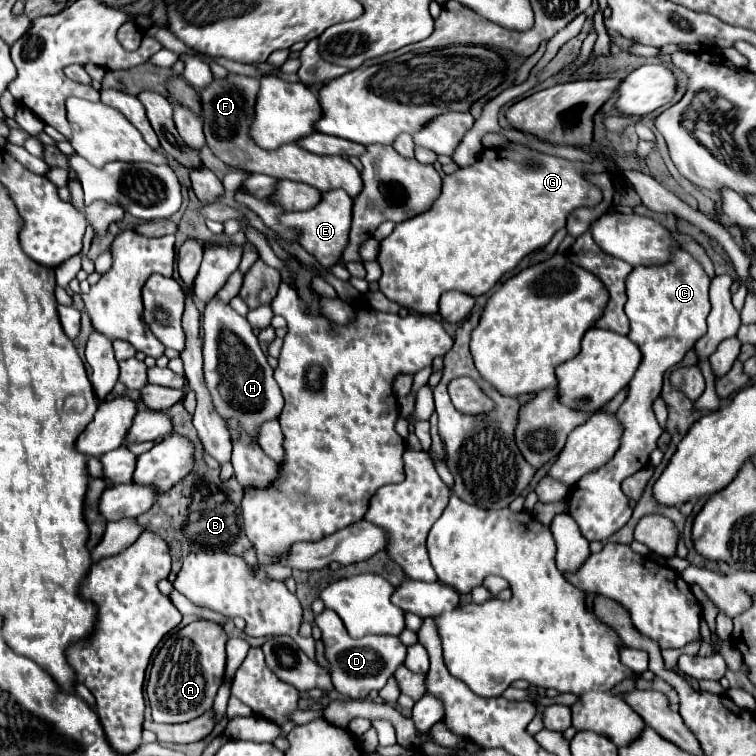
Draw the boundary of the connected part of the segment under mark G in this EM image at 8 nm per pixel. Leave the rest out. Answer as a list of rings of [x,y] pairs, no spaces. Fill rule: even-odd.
[[[512,143],[510,151],[486,149],[484,157],[480,157],[474,165],[458,169],[456,173],[442,179],[442,191],[428,211],[398,223],[394,231],[380,241],[380,291],[388,299],[420,315],[438,313],[438,299],[446,291],[460,291],[472,297],[484,295],[504,273],[512,271],[526,255],[546,247],[554,233],[566,225],[566,215],[570,211],[578,207],[594,207],[602,201],[600,189],[582,179],[582,171],[602,173],[608,165],[612,163],[604,161],[602,157],[596,157],[594,163],[586,165],[558,159],[552,155],[542,155],[516,143]]]

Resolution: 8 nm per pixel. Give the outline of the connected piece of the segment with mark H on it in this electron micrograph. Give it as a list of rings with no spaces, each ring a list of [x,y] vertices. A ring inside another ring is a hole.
[[[212,299],[202,315],[202,329],[204,381],[212,395],[214,409],[224,419],[232,441],[240,439],[240,435],[248,435],[250,441],[256,443],[262,423],[278,419],[284,405],[280,387],[272,377],[272,367],[268,365],[266,355],[260,349],[260,343],[252,333],[250,323],[242,315],[238,315],[230,305]],[[232,419],[238,421],[240,429],[228,425],[228,421]]]

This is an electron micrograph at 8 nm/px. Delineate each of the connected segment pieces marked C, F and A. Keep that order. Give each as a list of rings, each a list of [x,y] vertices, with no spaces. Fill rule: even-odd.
[[[676,249],[672,261],[664,265],[634,267],[626,279],[626,315],[630,321],[628,338],[640,347],[642,363],[630,381],[626,401],[616,411],[616,419],[622,425],[620,449],[604,467],[582,477],[566,497],[568,515],[578,523],[580,533],[588,541],[608,539],[612,533],[622,529],[632,515],[628,497],[622,493],[620,483],[648,465],[648,457],[654,451],[658,437],[662,435],[662,429],[652,411],[652,403],[656,397],[660,397],[664,373],[678,365],[694,347],[694,343],[706,333],[706,317],[710,313],[708,287],[710,277],[702,265],[682,249]]]
[[[230,73],[224,79],[214,79],[214,83],[200,93],[204,109],[204,135],[212,153],[226,165],[236,167],[246,173],[262,173],[274,179],[288,179],[296,183],[308,183],[320,191],[344,189],[352,199],[362,191],[362,177],[358,169],[344,157],[324,157],[314,153],[304,153],[296,143],[282,145],[274,151],[264,151],[252,141],[248,141],[248,125],[252,121],[252,109],[258,93],[258,79]]]
[[[198,619],[164,641],[154,657],[146,687],[152,719],[156,723],[184,723],[184,719],[196,719],[212,707],[226,671],[226,639],[228,637],[218,623]]]

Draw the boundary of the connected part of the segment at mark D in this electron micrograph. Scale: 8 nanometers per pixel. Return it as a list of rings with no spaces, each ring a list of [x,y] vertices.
[[[324,609],[320,615],[316,615],[314,623],[322,631],[326,659],[332,665],[332,683],[336,691],[344,697],[366,699],[370,691],[380,691],[386,681],[394,677],[396,669],[406,661],[406,645],[398,637],[366,635],[362,639],[354,639],[348,635],[342,619],[332,609]]]

